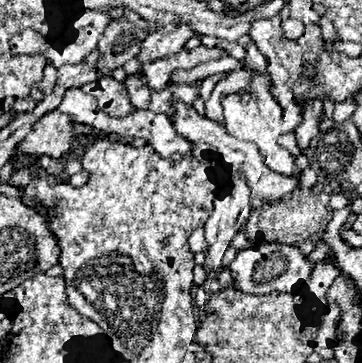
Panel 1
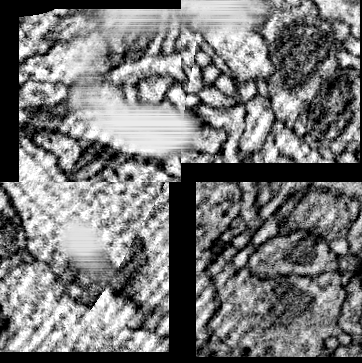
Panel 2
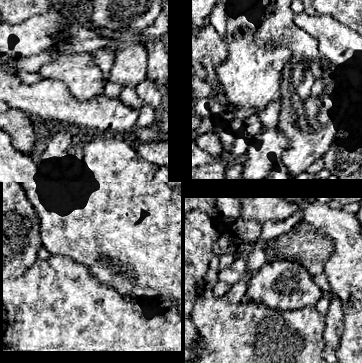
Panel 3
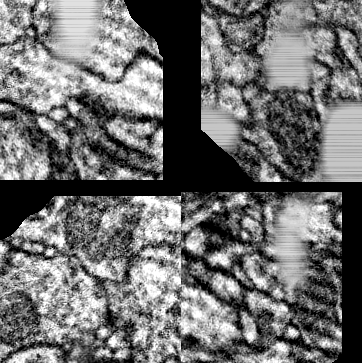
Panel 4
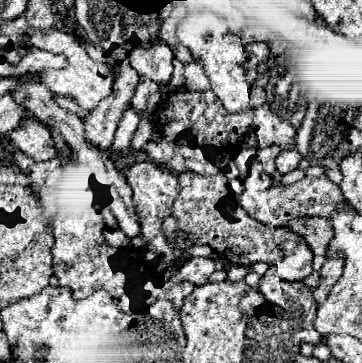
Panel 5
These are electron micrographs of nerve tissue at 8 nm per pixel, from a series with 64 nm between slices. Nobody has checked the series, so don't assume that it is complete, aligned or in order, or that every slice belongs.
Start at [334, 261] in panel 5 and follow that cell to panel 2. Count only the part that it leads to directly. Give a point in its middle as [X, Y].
[351, 313]

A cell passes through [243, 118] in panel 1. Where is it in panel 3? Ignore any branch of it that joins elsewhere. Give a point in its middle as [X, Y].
[252, 75]

